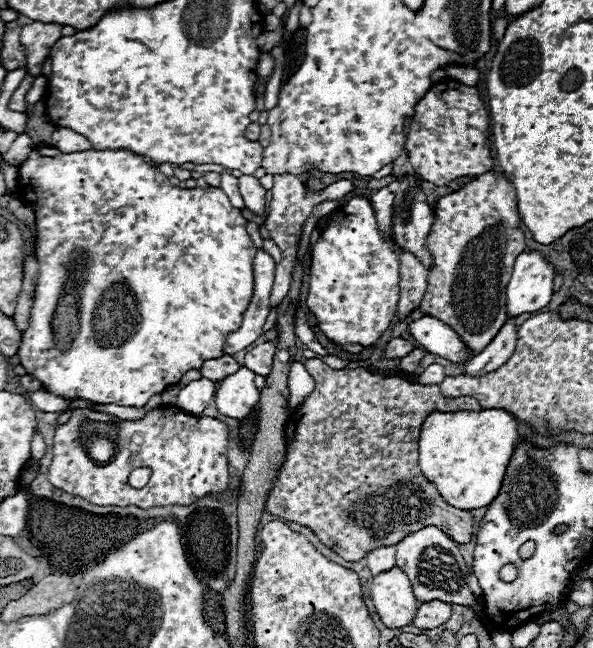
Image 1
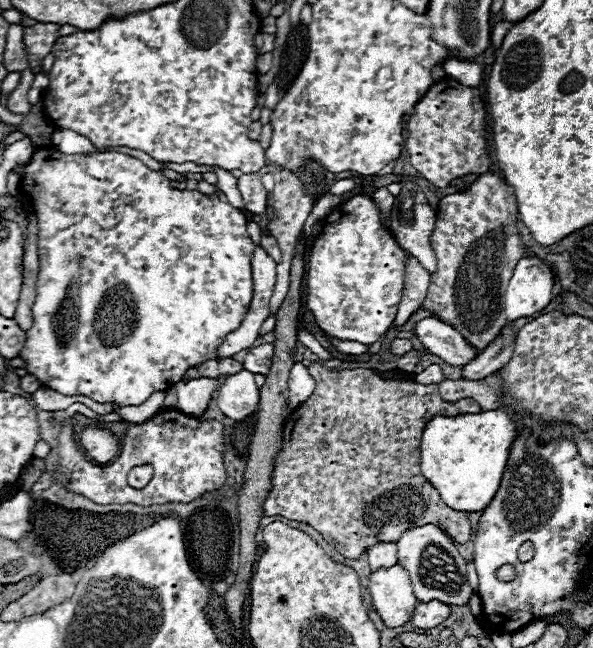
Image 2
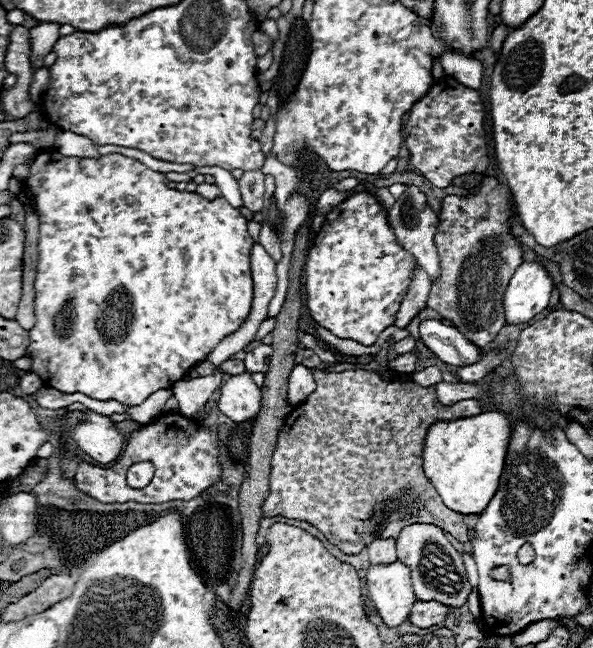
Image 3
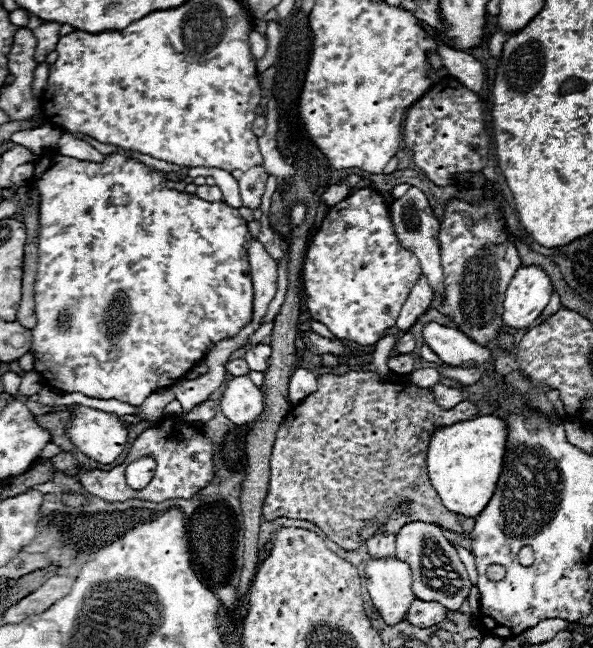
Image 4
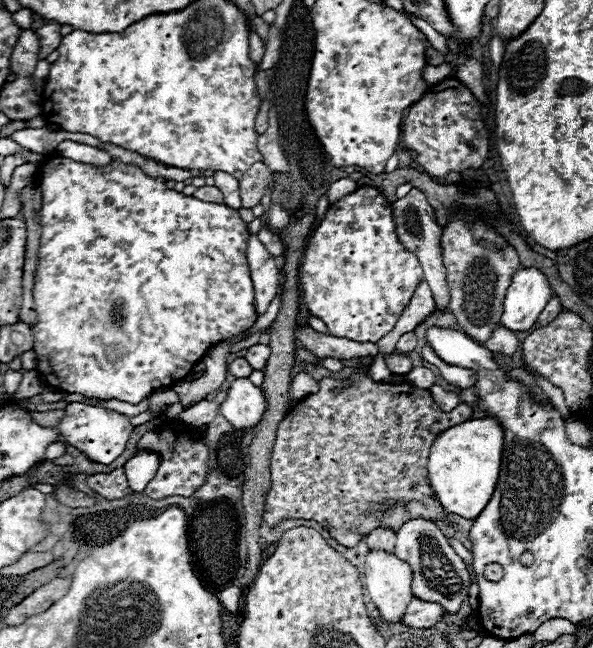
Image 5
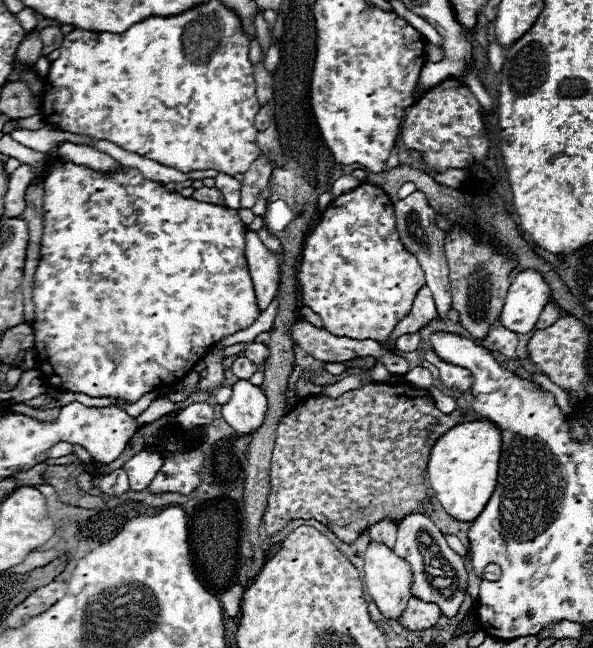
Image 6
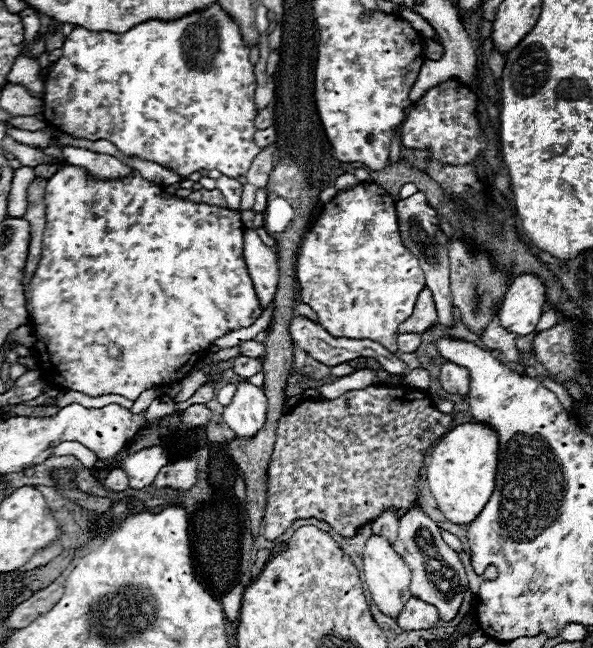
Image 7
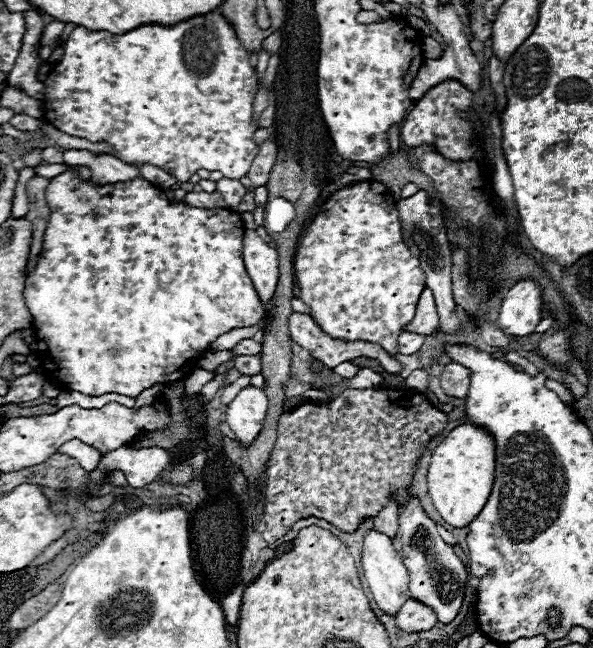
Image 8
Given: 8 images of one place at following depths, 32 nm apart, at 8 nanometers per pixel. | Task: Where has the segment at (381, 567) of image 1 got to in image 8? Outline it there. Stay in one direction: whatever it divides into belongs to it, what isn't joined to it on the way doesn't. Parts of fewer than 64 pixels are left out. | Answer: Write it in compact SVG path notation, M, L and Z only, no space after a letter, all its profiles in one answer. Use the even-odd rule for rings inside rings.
M394 496L388 500L384 510L380 510L380 514L374 518L374 530L380 530L380 532L388 534L390 538L394 538L394 534L398 530L398 504L396 504Z

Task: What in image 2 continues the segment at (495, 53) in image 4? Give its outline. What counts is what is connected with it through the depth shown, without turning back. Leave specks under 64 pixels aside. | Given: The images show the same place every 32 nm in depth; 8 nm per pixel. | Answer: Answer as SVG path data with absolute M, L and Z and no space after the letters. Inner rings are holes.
M498 22L498 24L494 24L494 28L492 28L492 48L500 48L500 44L502 44L502 40L504 40L504 36L508 34L508 30L510 30L510 24L508 22Z

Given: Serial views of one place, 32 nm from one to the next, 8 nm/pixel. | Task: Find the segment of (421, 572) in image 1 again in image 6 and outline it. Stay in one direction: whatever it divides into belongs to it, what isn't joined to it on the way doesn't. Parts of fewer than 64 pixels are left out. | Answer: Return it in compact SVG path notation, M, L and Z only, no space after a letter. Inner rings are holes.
M408 514L398 526L398 540L394 544L394 552L404 558L412 568L412 594L424 602L440 606L442 616L456 616L468 588L468 572L462 558L446 544L440 528L424 514Z

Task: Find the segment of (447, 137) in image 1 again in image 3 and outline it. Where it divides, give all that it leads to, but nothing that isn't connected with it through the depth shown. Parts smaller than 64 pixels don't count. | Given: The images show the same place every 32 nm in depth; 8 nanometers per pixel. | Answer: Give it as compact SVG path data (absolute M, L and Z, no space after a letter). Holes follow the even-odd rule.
M452 76L438 78L408 112L404 144L412 154L412 166L438 188L446 188L460 174L484 172L490 160L480 92L466 88Z

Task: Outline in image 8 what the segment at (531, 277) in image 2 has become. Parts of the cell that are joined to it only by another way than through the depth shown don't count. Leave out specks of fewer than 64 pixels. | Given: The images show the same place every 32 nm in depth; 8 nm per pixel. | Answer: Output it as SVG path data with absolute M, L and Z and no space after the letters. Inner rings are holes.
M522 280L512 286L500 306L498 326L508 336L532 334L542 316L542 288L534 280Z

